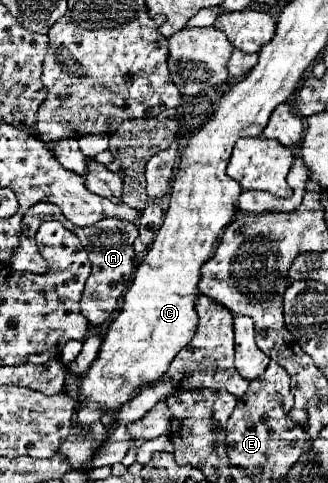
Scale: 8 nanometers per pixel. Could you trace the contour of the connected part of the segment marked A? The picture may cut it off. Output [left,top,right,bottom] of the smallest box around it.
[70,219,136,327]

